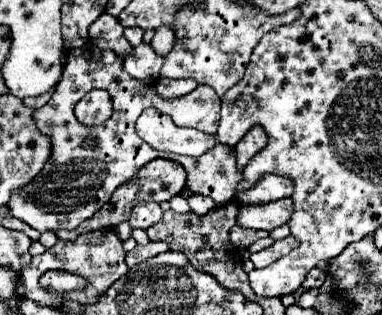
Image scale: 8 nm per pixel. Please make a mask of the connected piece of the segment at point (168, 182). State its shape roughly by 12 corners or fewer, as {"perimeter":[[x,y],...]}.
{"perimeter":[[152,160],[96,216],[60,240],[114,228],[140,202],[164,202],[186,186],[186,170]]}

